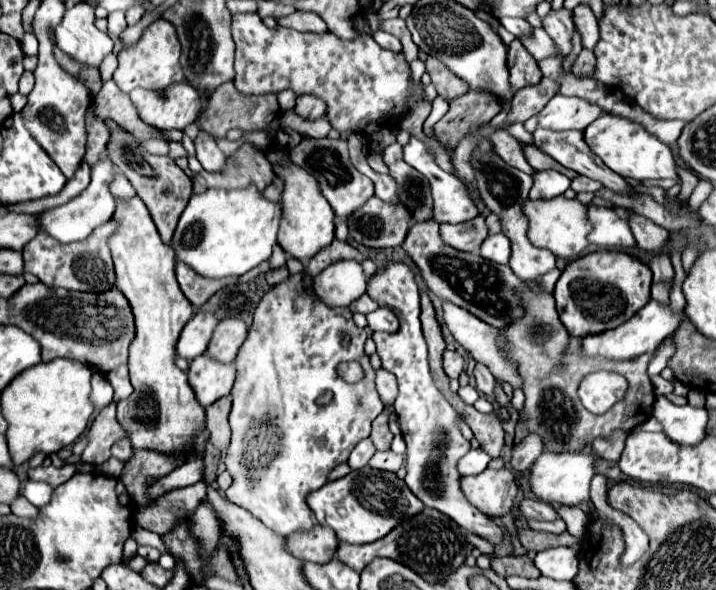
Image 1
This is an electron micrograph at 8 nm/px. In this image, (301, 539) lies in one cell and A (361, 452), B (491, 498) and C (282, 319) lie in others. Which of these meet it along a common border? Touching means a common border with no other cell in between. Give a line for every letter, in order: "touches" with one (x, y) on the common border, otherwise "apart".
A: apart
B: apart
C: touches (301, 530)

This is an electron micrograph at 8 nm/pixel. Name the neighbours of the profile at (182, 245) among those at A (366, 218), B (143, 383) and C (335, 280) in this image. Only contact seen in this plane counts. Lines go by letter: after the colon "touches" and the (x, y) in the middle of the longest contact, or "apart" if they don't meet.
A: apart
B: touches (173, 251)
C: apart

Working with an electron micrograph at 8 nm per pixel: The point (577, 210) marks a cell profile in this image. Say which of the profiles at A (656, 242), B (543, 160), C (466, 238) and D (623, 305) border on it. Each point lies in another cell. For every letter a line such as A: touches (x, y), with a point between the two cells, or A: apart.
A: apart
B: apart
C: apart
D: touches (578, 257)

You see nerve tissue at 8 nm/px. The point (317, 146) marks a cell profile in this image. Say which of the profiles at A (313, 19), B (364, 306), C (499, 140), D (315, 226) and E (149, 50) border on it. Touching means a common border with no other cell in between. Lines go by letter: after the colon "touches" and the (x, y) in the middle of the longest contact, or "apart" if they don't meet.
A: apart
B: apart
C: apart
D: touches (316, 184)
E: apart

